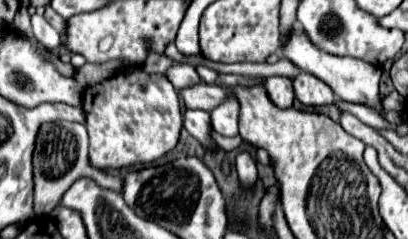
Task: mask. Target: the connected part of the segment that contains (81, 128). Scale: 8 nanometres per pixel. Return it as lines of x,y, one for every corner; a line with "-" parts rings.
50,122
42,124
36,136
34,148
34,208
38,214
50,214
62,200
64,192
82,176
92,178
102,188
122,190
122,178
112,176
106,170
98,170
88,158
88,132
84,124
78,122

